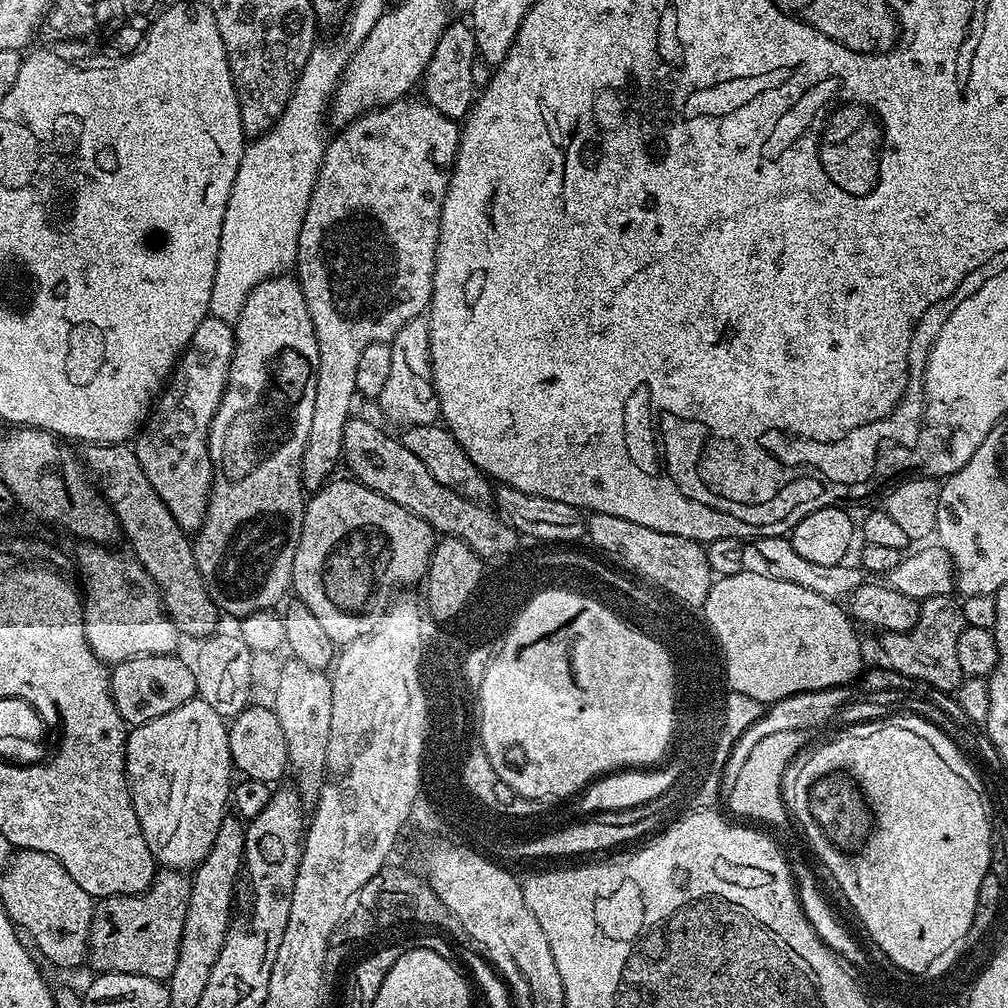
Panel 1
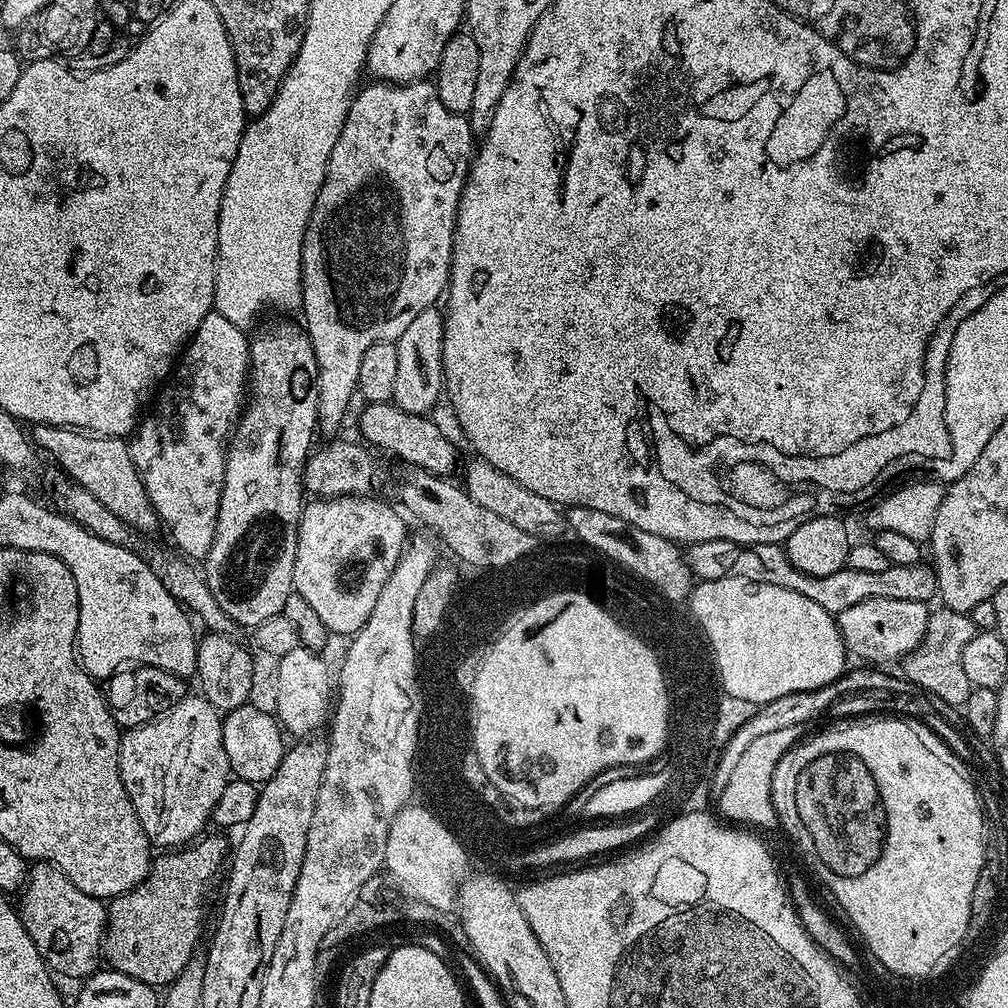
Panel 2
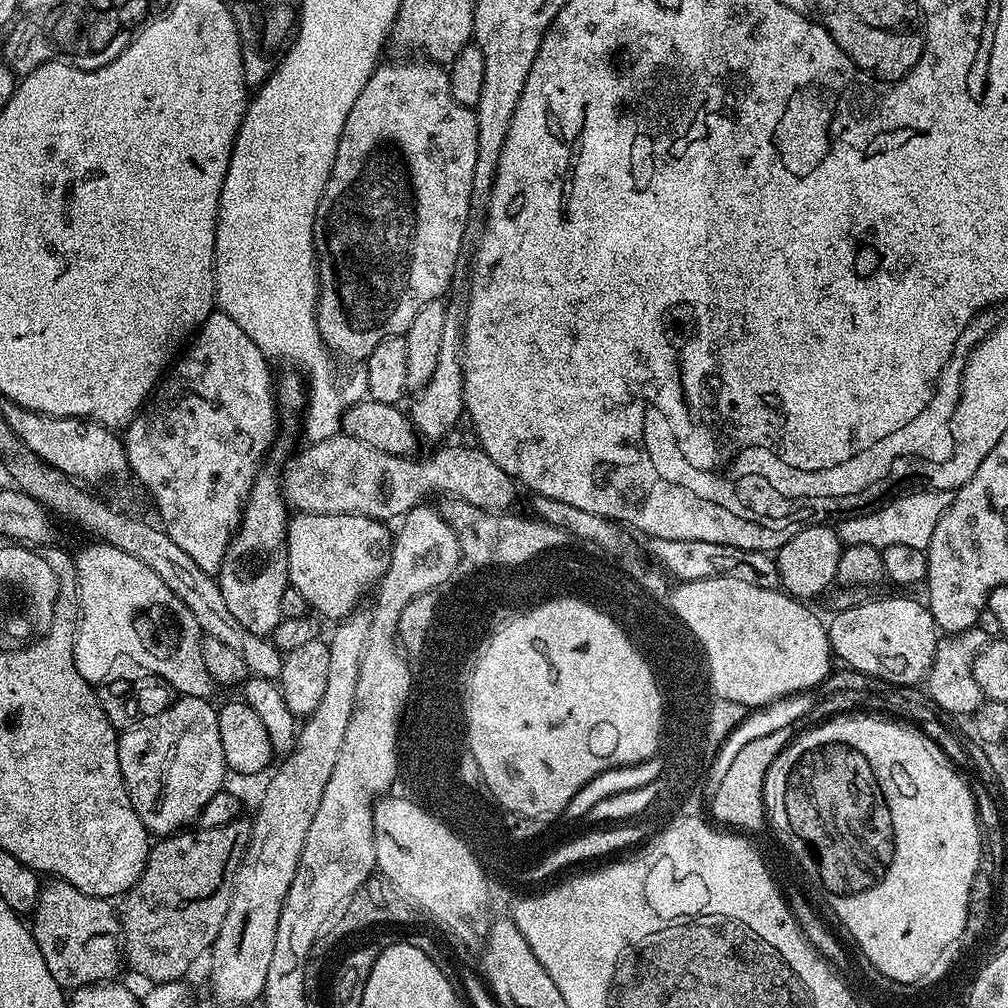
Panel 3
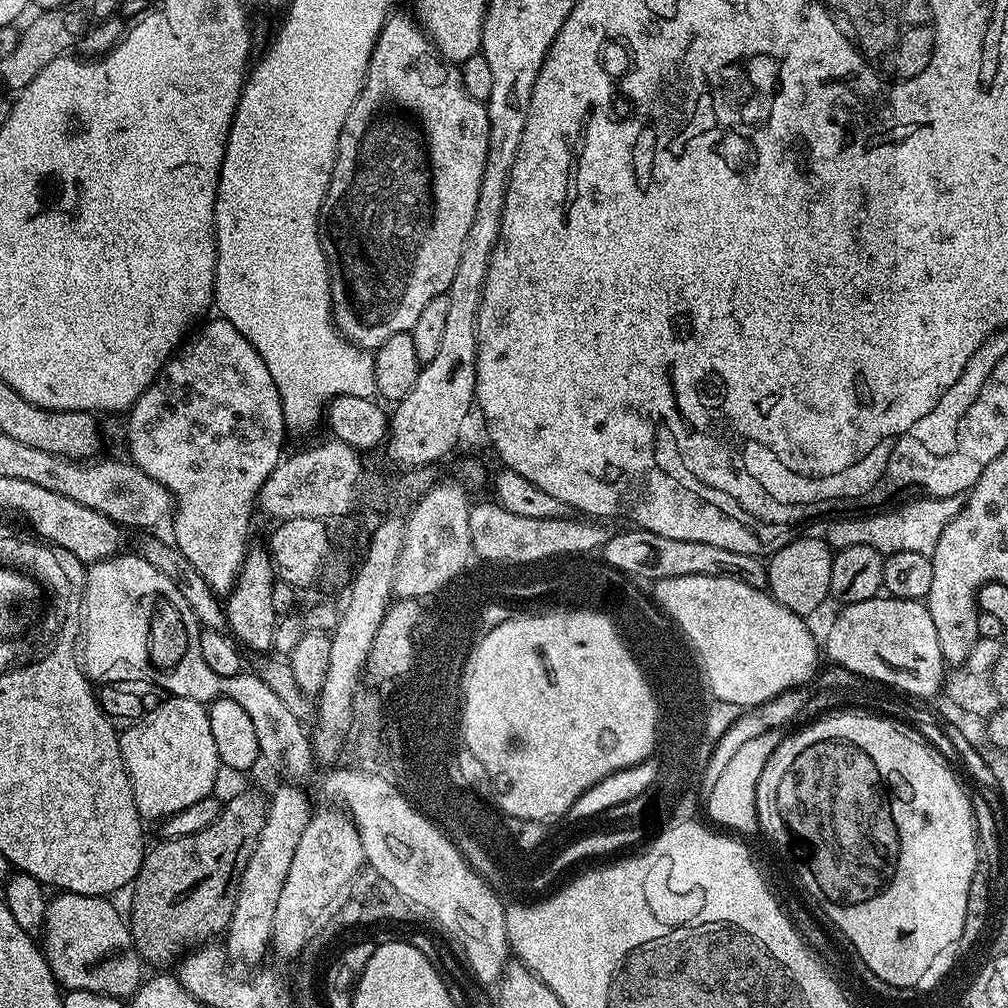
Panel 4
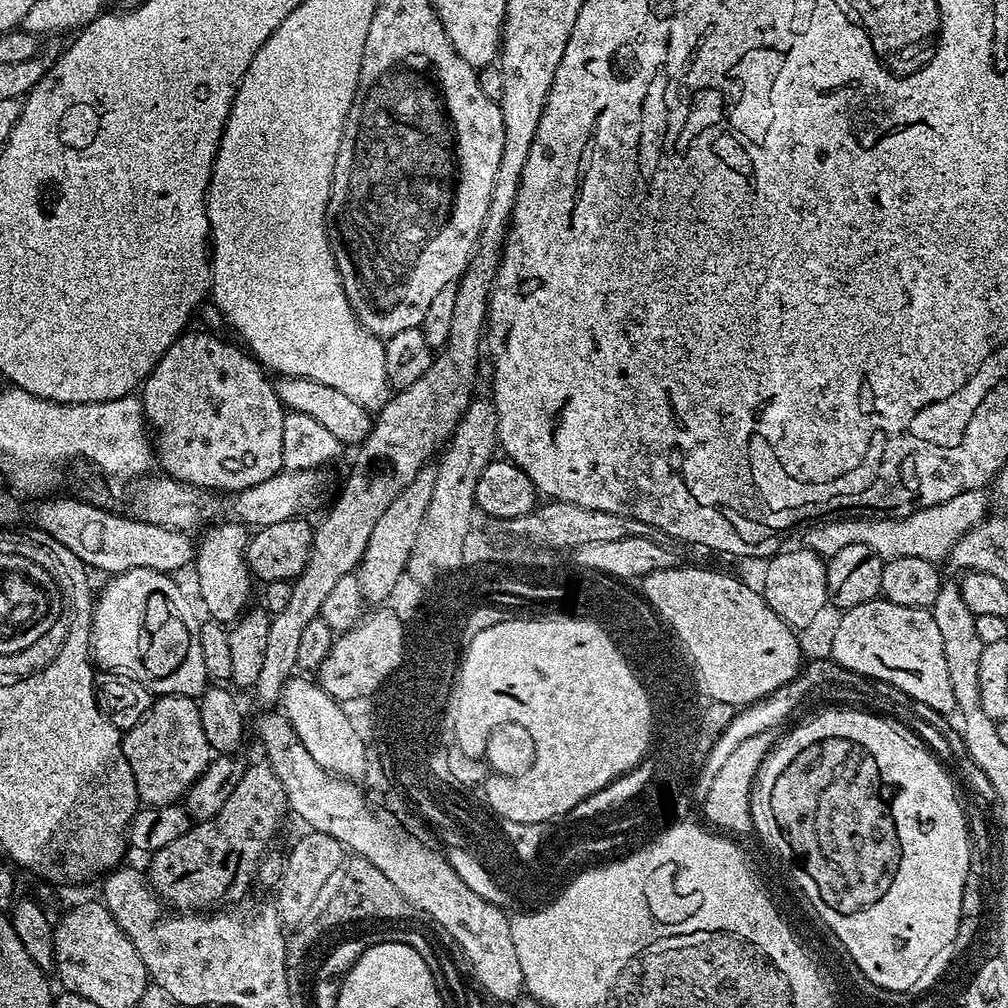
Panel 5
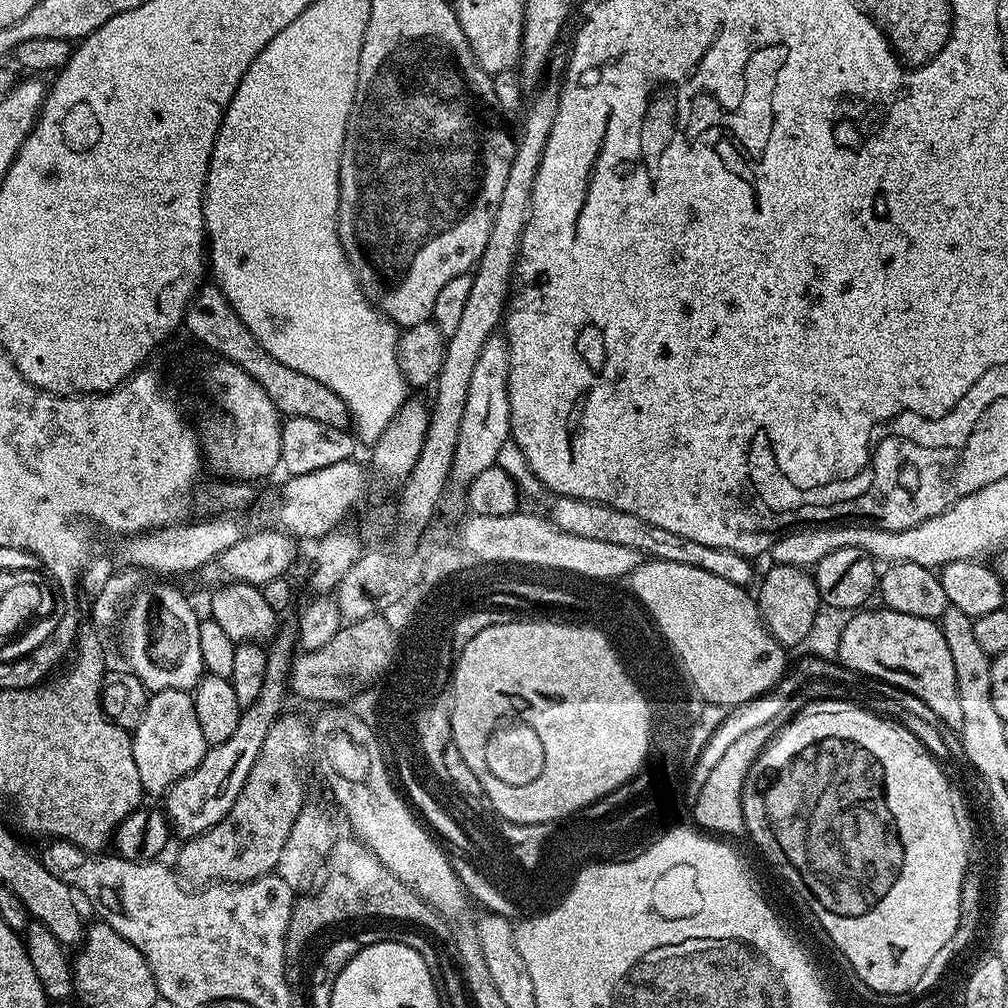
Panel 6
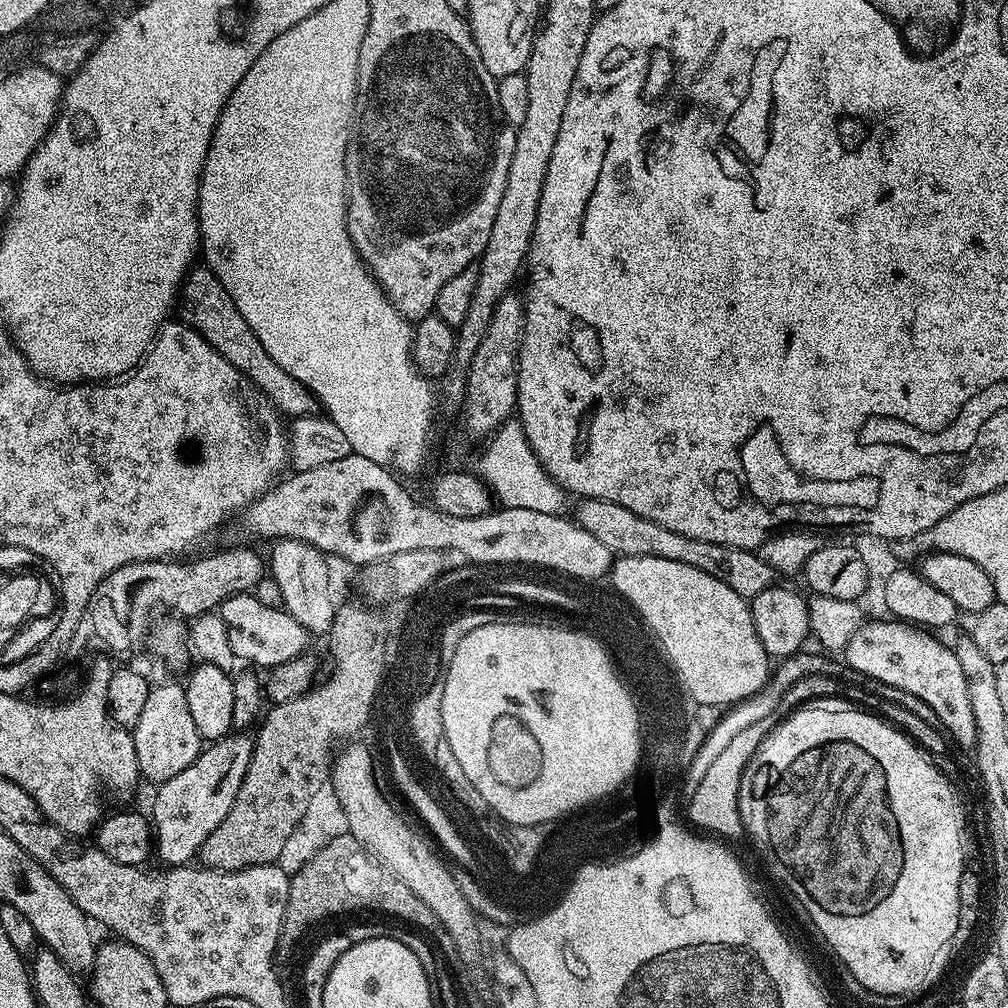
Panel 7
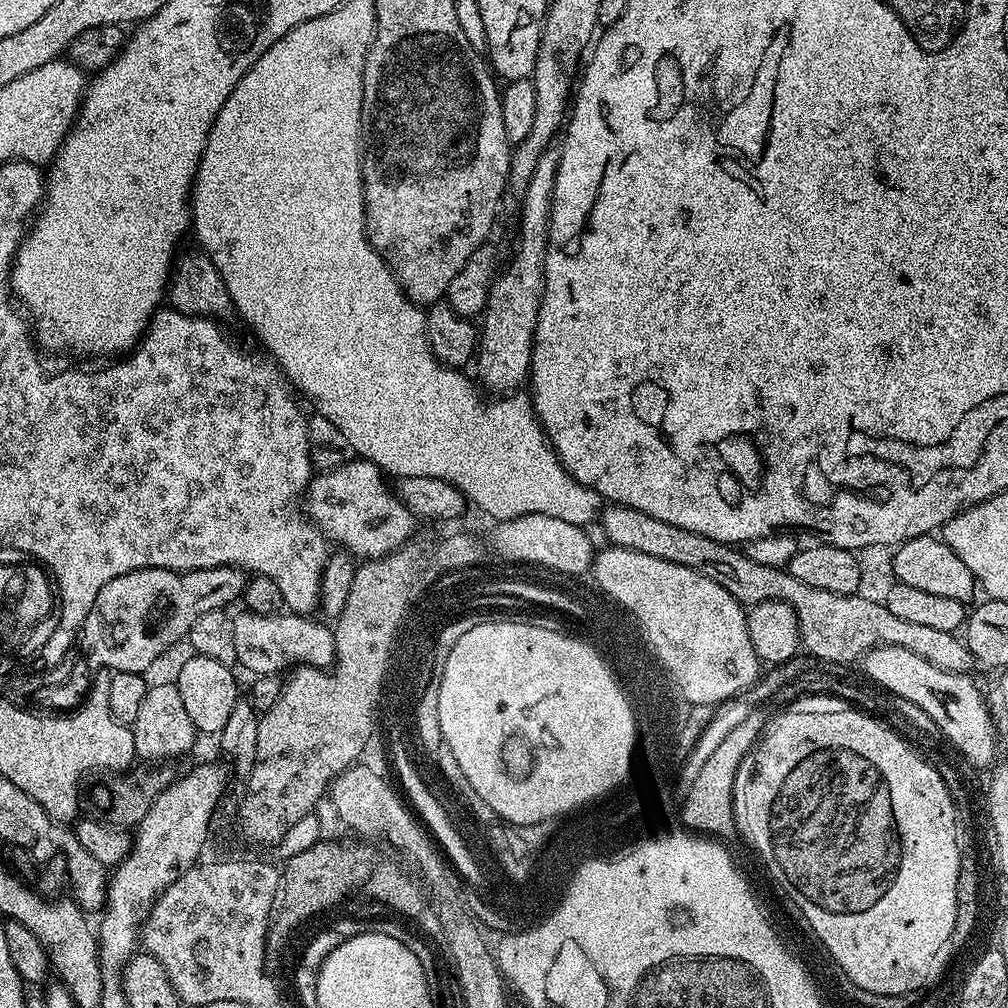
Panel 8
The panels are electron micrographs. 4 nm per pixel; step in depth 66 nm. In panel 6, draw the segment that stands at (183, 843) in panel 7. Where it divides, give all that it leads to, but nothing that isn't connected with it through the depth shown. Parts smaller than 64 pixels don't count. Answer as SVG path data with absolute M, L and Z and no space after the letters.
M295 631L283 632L267 647L268 661L262 694L258 694L250 707L241 711L238 730L234 730L234 734L226 742L211 745L202 762L198 762L198 766L168 789L163 797L162 808L175 835L177 832L181 838L198 836L210 830L216 823L222 822L230 814L230 808L234 806L234 800L241 793L242 786L246 785L246 778L249 777L254 762L258 762L262 742L266 742L270 726L285 711L284 699L289 699L290 696L288 673L292 671L292 647L297 647L298 636Z

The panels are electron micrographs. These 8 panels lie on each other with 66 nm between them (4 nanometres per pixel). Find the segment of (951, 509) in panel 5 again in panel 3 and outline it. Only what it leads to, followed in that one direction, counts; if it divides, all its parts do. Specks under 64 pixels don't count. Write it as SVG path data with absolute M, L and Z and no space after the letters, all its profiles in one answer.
M948 490L920 491L924 492L897 495L859 516L841 519L838 524L841 545L857 544L879 549L886 546L914 546L927 549L930 538L934 538L934 526L938 526L938 518L942 518L942 514L950 506L953 493Z

